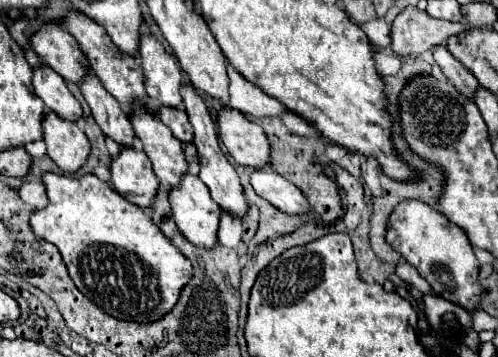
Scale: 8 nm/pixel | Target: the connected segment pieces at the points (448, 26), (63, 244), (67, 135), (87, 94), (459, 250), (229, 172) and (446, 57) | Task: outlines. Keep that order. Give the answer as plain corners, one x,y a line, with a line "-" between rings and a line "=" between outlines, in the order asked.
406,8
392,24
392,50
398,56
420,56
432,46
446,44
450,36
466,32
464,22
446,22
430,18
426,12
=
44,174
44,184
48,194
48,206
36,210
30,216
30,224
38,238
52,242
60,250
70,278
78,286
78,290
106,314
118,320
146,324
156,322
168,312
172,312
180,298
180,288
184,288
184,284
188,284
188,280
192,278
192,264
160,232
152,218
146,216
142,208
124,200
110,184
98,180
94,174
86,174
82,178
=
54,112
44,118
44,142
48,146
48,156
64,172
78,172
90,156
90,144
80,126
=
88,74
82,84
82,94
86,98
86,102
92,108
92,116
98,122
98,126
102,128
102,132
112,138
114,142
118,142
122,148
130,148
134,146
134,138
136,132
130,124
130,114
128,110
120,108
118,100
114,96
110,96
110,92
102,86
102,82
96,78
96,74
=
420,200
400,202
394,214
390,216
386,240
404,256
406,262
410,262
418,270
418,274
430,284
430,288
438,296
464,308
466,312
476,312
480,308
480,264
474,256
468,236
436,208
=
184,86
182,88
182,98
184,98
184,104
186,104
186,112
188,112
190,124
194,128
194,146
198,148
198,158
200,158
200,180
210,188
212,200
218,202
224,212
228,212
230,216
240,220
240,218
244,218
248,214
250,204
244,198
244,190
242,190
242,184
240,184
240,178
238,178
236,170
226,160
224,150
220,148
218,132
216,132
214,122
212,122
212,118
208,114
208,108
206,108
206,104
202,102
202,98
198,96
198,92
192,86
=
438,46
434,52
434,60
438,62
438,66
442,68
444,76
456,86
460,88
460,92
464,92
464,96
468,96
470,100
474,98
476,90
480,88
480,84
474,80
474,76
446,50
446,46

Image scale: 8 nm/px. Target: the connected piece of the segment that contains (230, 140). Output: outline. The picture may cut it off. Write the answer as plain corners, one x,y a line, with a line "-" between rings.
234,108
220,110
218,126
222,144
238,164
252,168
264,168
270,164
270,144
262,126
250,122

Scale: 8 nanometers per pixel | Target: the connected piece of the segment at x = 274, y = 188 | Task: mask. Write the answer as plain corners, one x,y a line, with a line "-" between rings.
254,170
250,176
250,184
254,186
256,194
280,208
288,214
302,214
308,212
308,202
304,194
286,178
272,170

